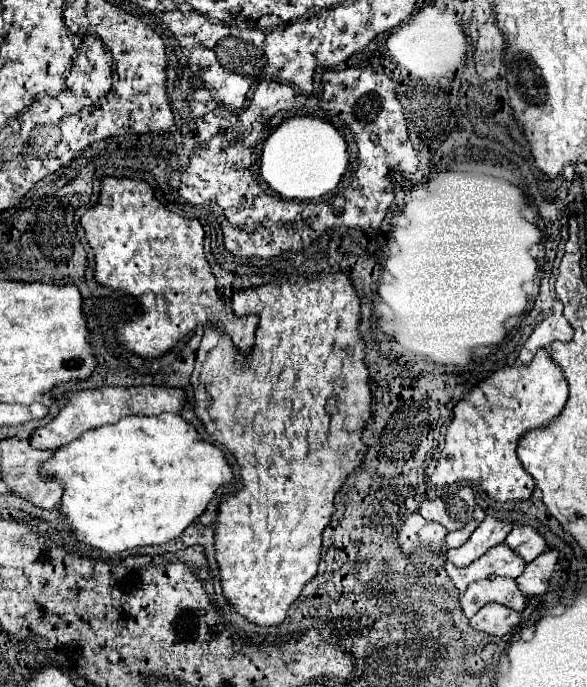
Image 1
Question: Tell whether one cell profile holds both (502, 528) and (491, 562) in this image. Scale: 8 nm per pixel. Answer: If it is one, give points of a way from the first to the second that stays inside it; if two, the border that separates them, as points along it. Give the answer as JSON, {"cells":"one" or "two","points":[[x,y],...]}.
{"cells":"two","points":[[447,560],[460,567],[468,566],[471,562],[482,558],[485,552],[488,552],[493,546],[504,542]]}

